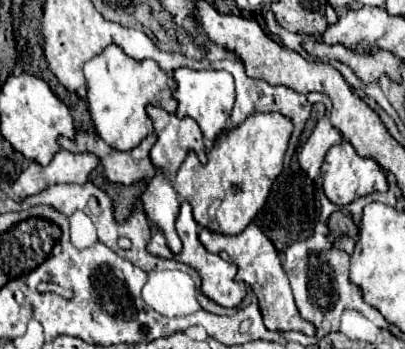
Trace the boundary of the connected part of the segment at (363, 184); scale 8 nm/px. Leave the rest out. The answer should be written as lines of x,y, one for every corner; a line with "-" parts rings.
346,141
328,149
324,163
322,163
322,173
324,173
324,193
338,207
350,205
354,199
368,195
368,193
376,193
376,191
386,193
388,191
388,183
386,183
386,175
384,175
382,167
370,157
360,157
356,153
356,149

